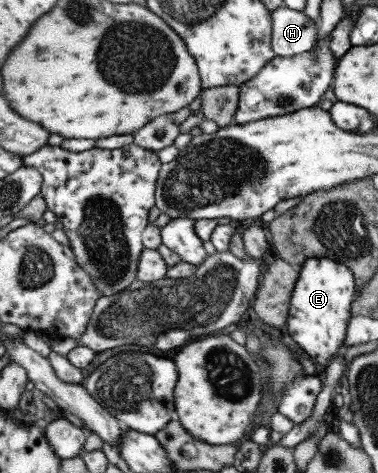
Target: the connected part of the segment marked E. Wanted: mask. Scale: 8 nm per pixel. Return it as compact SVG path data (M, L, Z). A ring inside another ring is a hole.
M306 258L298 269L298 279L290 294L289 318L283 331L315 361L326 367L334 354L342 348L346 336L346 324L350 316L350 304L355 294L352 273L344 264L330 258Z

